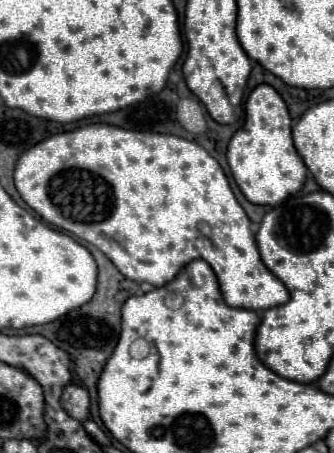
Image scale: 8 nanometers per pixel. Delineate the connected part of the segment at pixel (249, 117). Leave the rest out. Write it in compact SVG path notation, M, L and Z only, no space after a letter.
M257 85L245 101L245 123L227 145L227 161L235 183L255 205L277 205L297 193L307 167L291 141L291 117L285 101L271 85Z

